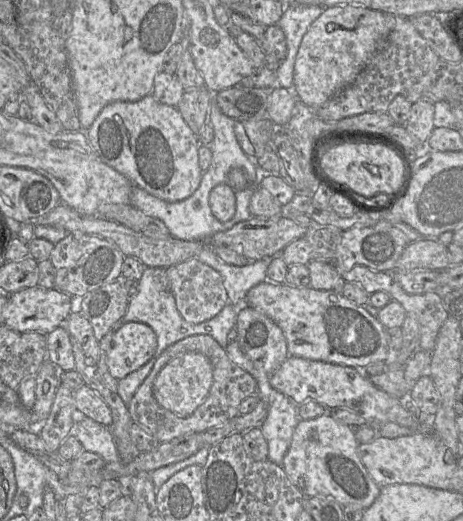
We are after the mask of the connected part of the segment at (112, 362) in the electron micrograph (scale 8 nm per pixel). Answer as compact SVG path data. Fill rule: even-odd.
M125 322L115 332L108 346L106 365L116 379L125 378L154 357L157 336L142 322Z

